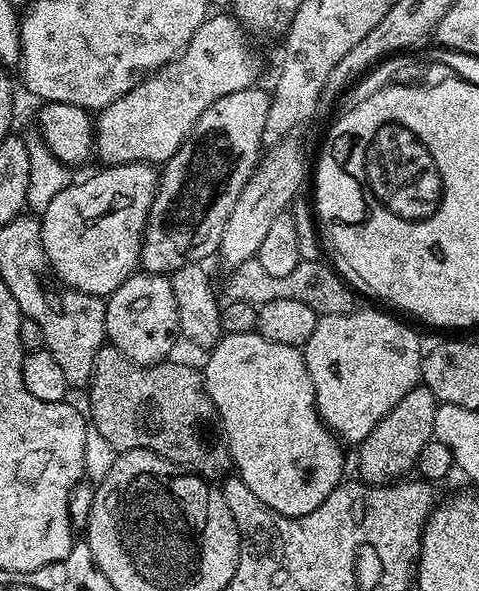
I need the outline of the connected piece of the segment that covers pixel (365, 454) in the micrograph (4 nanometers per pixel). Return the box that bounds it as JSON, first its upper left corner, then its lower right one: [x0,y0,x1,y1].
[356,385,439,485]

